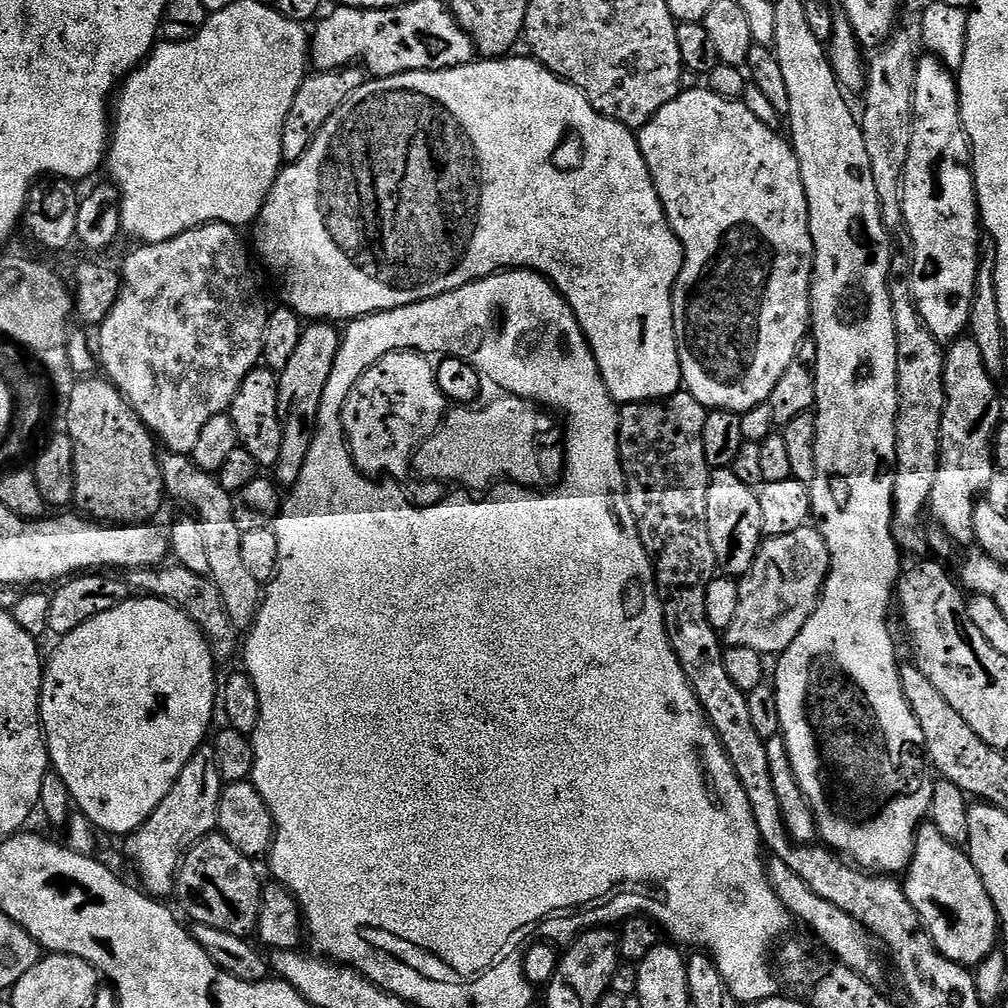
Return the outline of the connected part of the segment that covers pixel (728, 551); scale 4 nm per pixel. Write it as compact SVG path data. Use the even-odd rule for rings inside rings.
M717 468L709 475L706 494L706 518L710 530L710 546L714 546L716 567L725 577L745 576L765 539L762 530L762 506L756 488L746 486L731 468Z

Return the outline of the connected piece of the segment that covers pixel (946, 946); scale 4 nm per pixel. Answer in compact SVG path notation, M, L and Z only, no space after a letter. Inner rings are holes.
M930 822L916 829L916 845L902 883L910 906L914 906L918 918L924 923L937 952L956 964L975 966L997 951L996 908L990 902L990 894L986 894L978 870L972 865L967 851L942 838Z

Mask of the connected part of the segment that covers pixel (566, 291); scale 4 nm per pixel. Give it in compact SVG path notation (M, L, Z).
M513 55L511 58L484 58L479 61L481 64L479 62L461 64L458 68L447 68L441 72L407 72L397 76L365 79L364 84L352 91L342 102L342 106L338 106L338 110L334 110L334 114L330 114L326 126L322 126L322 130L314 138L314 142L306 150L306 154L302 154L302 158L291 161L287 166L281 167L280 174L266 198L263 210L254 221L254 229L256 228L255 255L257 257L260 255L264 259L265 266L280 279L280 288L284 291L283 303L291 308L297 316L308 322L337 322L336 320L351 322L360 319L362 316L372 316L375 312L389 312L395 308L410 306L414 302L422 302L435 296L441 296L450 290L458 290L462 286L472 284L476 280L494 276L497 272L505 270L531 270L537 272L539 276L549 280L563 294L565 302L568 303L570 310L578 318L580 328L584 332L585 338L588 339L588 345L592 348L596 365L600 367L606 390L612 395L617 405L642 404L646 400L665 400L667 396L672 396L674 393L681 391L684 382L682 366L678 358L678 342L674 334L674 306L672 305L672 291L676 285L678 274L684 265L684 245L680 243L666 218L664 207L658 198L658 190L654 186L652 175L646 166L646 158L642 158L637 133L629 128L627 124L620 124L617 120L611 120L610 117L603 116L598 110L594 110L594 106L585 98L579 88L575 88L573 84L569 84L566 80L561 80L560 77L555 76L552 71L538 63L537 60L533 60L527 55L524 55L525 57L515 56Z

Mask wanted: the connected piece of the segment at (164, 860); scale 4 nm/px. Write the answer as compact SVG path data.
M201 746L197 750L196 755L190 758L190 762L182 770L182 774L178 774L178 782L170 790L170 794L166 794L166 798L162 798L162 802L154 810L154 814L150 814L150 818L137 830L131 833L123 841L124 848L128 851L128 856L132 859L132 864L136 867L136 872L140 875L139 883L142 885L143 891L147 892L153 898L168 898L176 891L176 876L180 872L180 866L184 863L185 856L199 840L206 836L213 835L217 831L218 821L220 819L220 790L222 781L220 779L220 771L216 765L216 755L211 746Z

